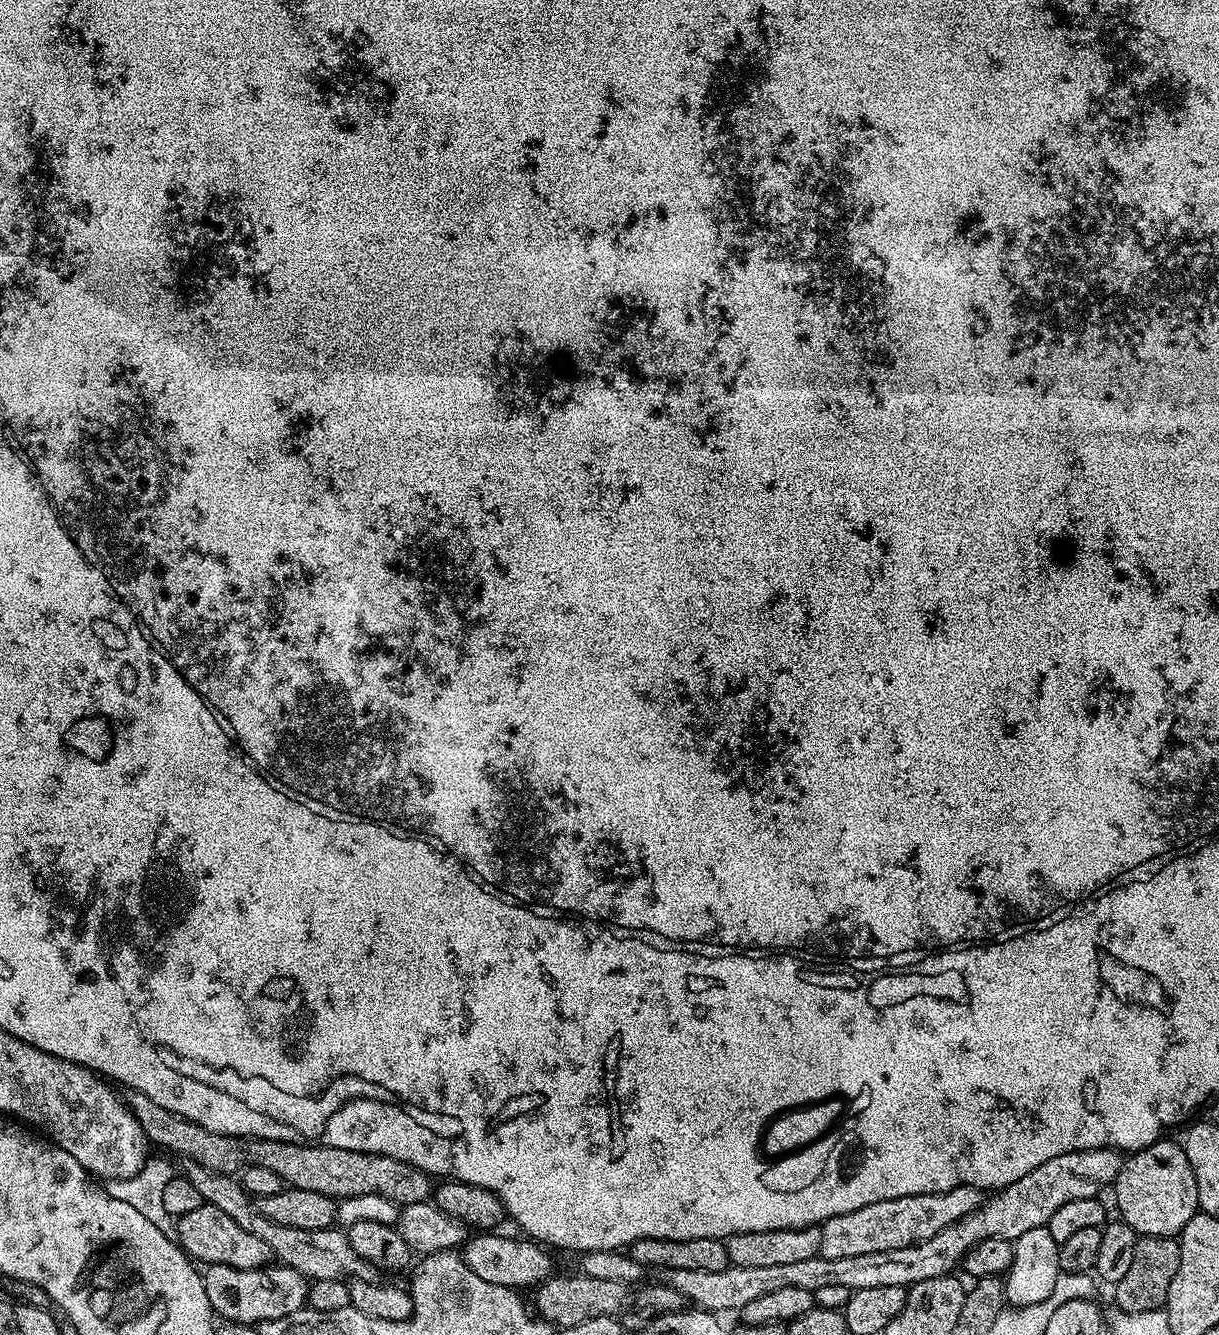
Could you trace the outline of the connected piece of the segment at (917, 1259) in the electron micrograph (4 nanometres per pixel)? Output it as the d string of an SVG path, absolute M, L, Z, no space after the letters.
M1110 1147L1058 1154L1058 1158L1042 1162L1038 1170L1030 1170L1026 1178L1018 1178L1018 1182L989 1195L980 1208L969 1216L946 1226L946 1230L934 1234L934 1238L921 1244L911 1244L909 1248L882 1250L878 1254L853 1254L850 1258L818 1255L805 1258L802 1262L790 1262L787 1266L738 1266L738 1272L752 1274L752 1296L746 1296L746 1300L754 1302L754 1298L763 1298L773 1290L782 1290L782 1286L798 1286L800 1290L813 1294L821 1286L846 1286L857 1292L874 1286L902 1288L926 1282L926 1278L947 1276L978 1242L986 1238L1006 1238L1014 1242L1022 1238L1026 1230L1045 1227L1048 1220L1054 1218L1054 1210L1066 1206L1066 1202L1074 1202L1074 1198L1097 1199L1103 1188L1115 1185L1124 1161L1125 1157Z

